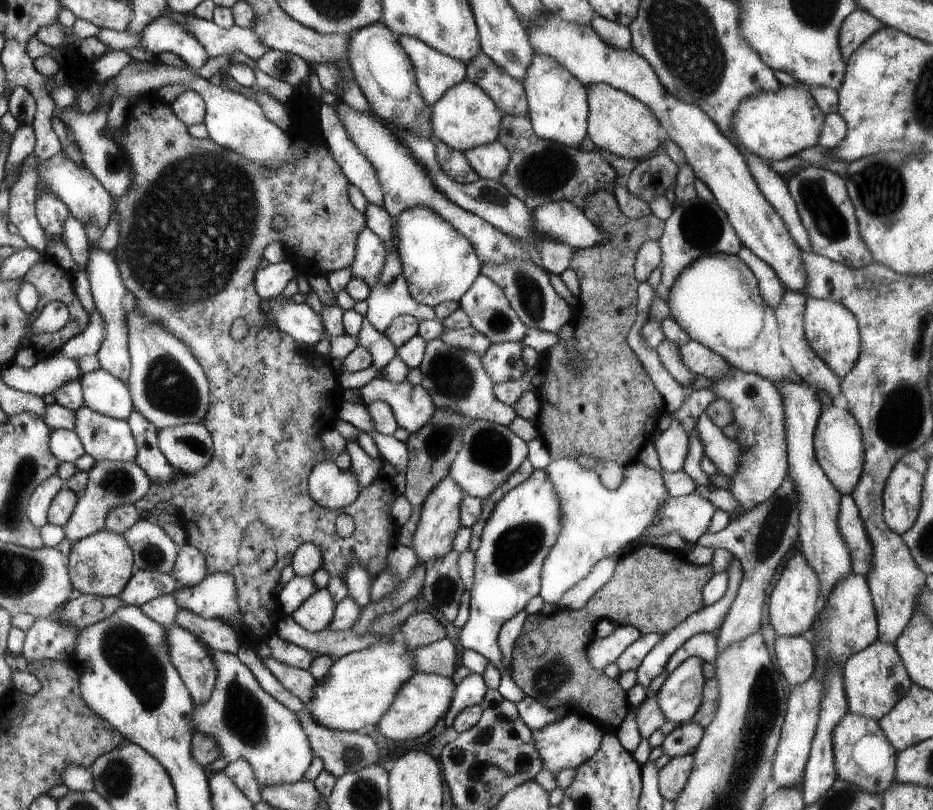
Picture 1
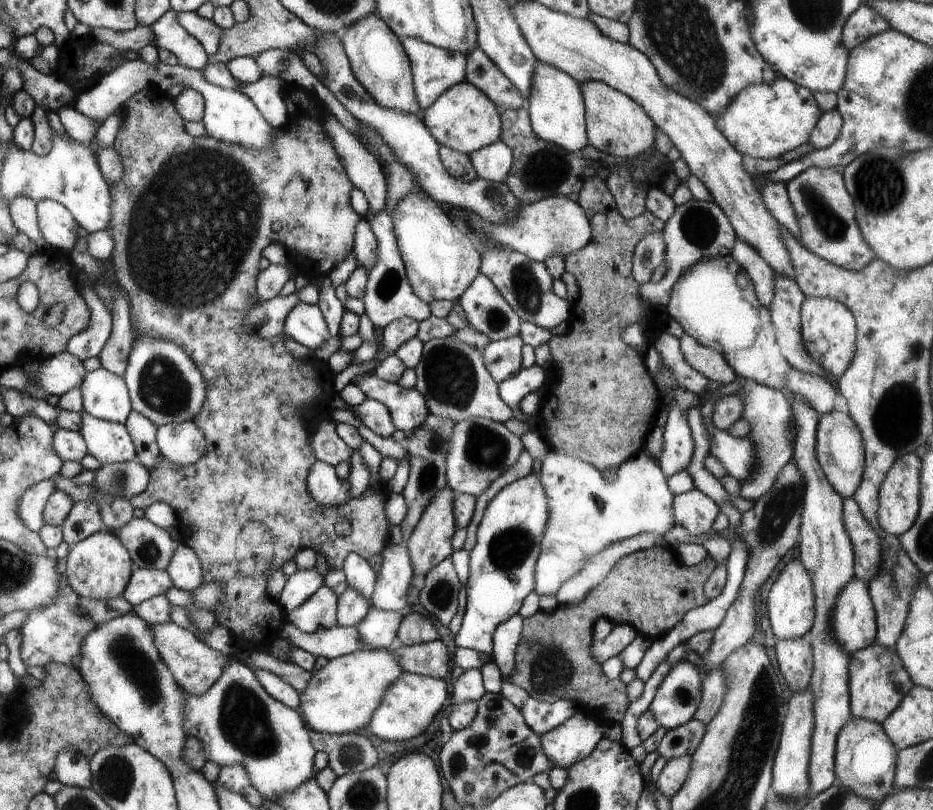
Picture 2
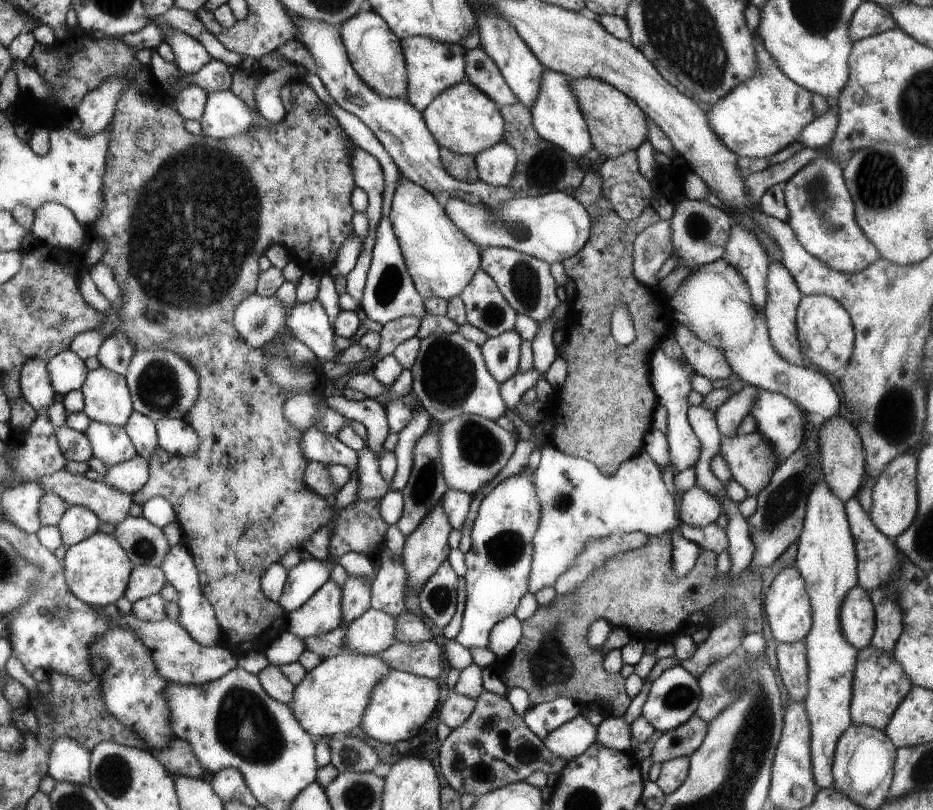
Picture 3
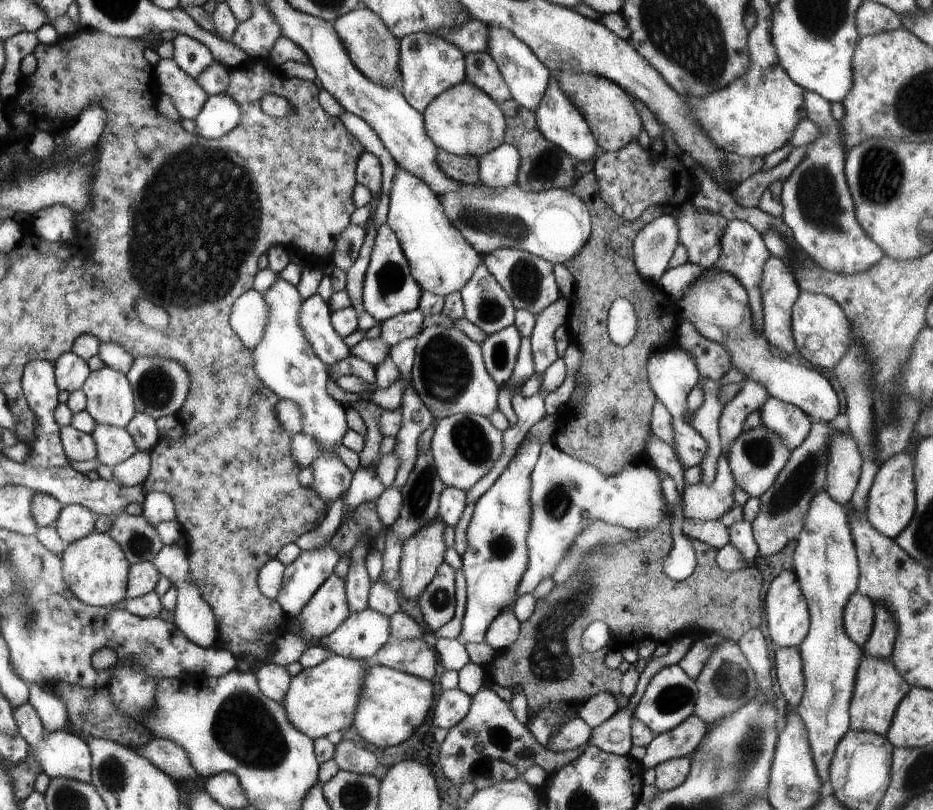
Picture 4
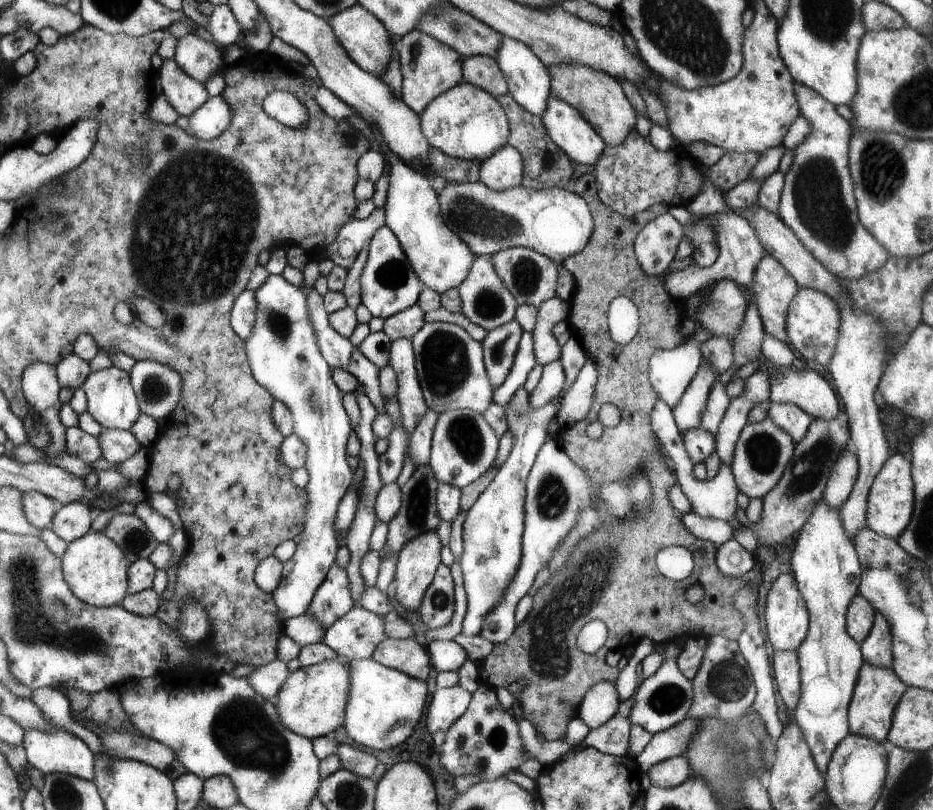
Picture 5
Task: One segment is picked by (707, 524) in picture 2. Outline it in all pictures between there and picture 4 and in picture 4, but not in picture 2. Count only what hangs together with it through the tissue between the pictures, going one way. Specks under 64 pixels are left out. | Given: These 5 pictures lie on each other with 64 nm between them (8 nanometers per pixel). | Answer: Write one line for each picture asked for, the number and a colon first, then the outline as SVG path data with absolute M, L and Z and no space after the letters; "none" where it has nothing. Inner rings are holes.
3: M697 486L677 496L675 506L677 506L677 520L693 528L705 528L713 524L719 514L723 514L719 500L711 496L707 490L697 488Z
4: M743 382L741 384L741 390L737 392L735 398L731 398L723 408L721 408L721 414L717 418L717 434L719 434L719 446L721 446L721 454L719 460L717 460L717 474L715 474L715 480L711 486L705 486L701 482L697 484L689 484L683 488L681 492L681 510L679 510L679 518L685 518L685 520L693 520L693 522L715 522L721 518L721 514L725 514L727 510L731 510L735 506L733 502L733 488L735 488L735 476L731 474L731 466L729 466L729 460L727 460L727 450L729 450L729 444L743 432L743 422L745 418L759 410L761 404L769 398L769 392L765 386L761 386L759 382Z

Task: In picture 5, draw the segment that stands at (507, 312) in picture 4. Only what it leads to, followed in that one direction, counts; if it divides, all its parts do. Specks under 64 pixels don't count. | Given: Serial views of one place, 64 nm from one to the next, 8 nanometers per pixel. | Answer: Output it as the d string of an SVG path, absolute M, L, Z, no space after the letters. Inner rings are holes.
M477 256L467 278L461 282L459 290L459 298L461 298L461 314L471 320L473 324L485 328L487 332L491 332L497 326L509 324L515 318L515 310L517 310L517 302L511 296L511 292L505 288L505 284L501 282L501 278L495 274L493 264L489 262L489 256Z

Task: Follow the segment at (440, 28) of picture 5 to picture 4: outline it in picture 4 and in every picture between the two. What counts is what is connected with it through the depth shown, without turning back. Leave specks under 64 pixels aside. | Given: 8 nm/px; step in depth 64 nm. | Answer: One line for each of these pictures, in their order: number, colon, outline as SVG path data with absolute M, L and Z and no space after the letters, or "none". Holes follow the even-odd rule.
4: M469 18L455 32L451 32L451 34L439 34L439 36L445 42L455 44L455 48L459 48L463 54L469 54L469 52L485 52L489 48L487 32L489 32L487 24L483 24L481 20Z

